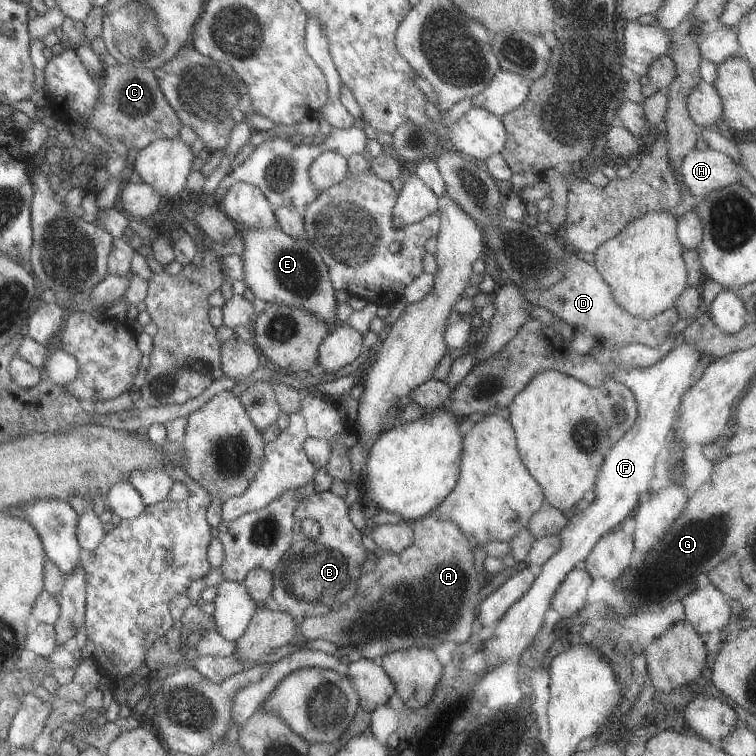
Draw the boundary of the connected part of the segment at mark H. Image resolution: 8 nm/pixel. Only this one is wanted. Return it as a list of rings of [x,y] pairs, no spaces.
[[[709,148],[694,149],[681,160],[676,177],[687,187],[691,196],[699,200],[713,193],[713,190],[739,183],[737,169],[738,165],[725,153]]]

